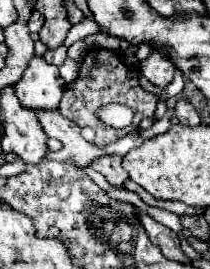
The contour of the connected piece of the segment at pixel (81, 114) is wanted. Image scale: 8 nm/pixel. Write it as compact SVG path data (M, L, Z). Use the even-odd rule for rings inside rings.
M90 49L86 53L86 57L82 59L82 63L80 63L78 79L72 81L70 85L66 85L66 91L64 91L64 97L62 97L62 103L60 103L60 113L66 119L74 121L78 127L92 127L98 133L98 139L96 139L98 145L106 145L106 143L118 141L124 135L136 131L144 117L154 117L154 111L156 111L158 97L146 93L140 87L138 75L140 75L140 71L134 69L134 67L128 67L124 57L118 51L114 51L114 49ZM108 103L124 103L124 105L132 107L136 111L134 123L130 127L126 127L126 129L114 131L114 129L106 127L102 121L98 121L96 119L96 111L102 105L108 105Z

